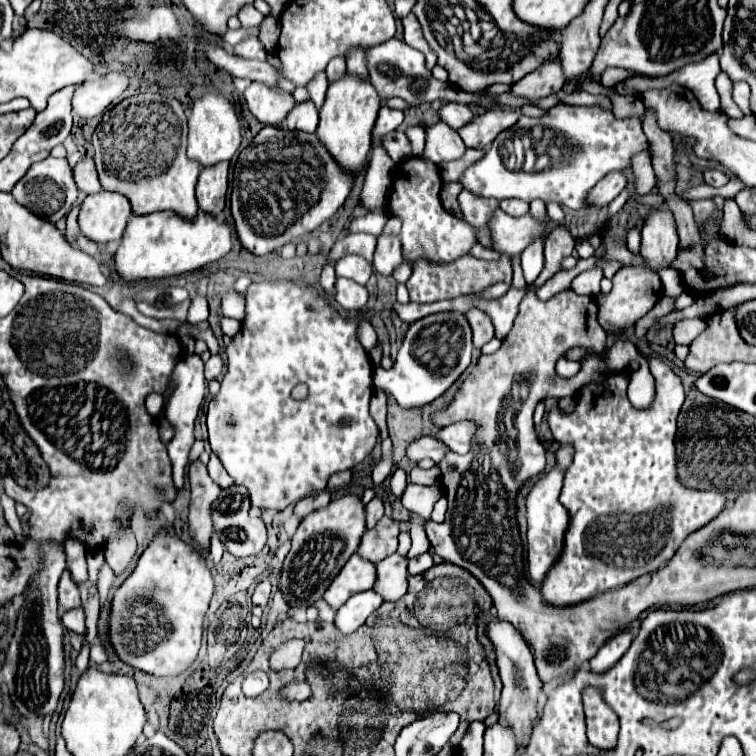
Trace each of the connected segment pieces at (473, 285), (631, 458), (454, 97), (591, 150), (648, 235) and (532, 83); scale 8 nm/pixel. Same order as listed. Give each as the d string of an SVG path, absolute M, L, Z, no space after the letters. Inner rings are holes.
M462 256L456 262L430 266L428 262L418 262L414 268L410 280L408 280L408 292L412 302L436 302L444 298L458 298L468 292L480 292L496 282L512 284L512 262L508 256L500 256L500 260L480 260L474 256Z
M650 358L650 372L654 376L656 394L646 410L638 410L626 398L628 374L612 374L600 384L586 384L576 396L576 410L562 414L554 408L548 414L548 424L554 438L560 444L574 444L576 454L572 466L566 470L560 504L568 510L570 524L564 534L564 550L548 570L540 594L550 606L574 606L602 594L606 590L620 588L634 578L658 570L666 564L688 534L706 526L724 508L720 492L700 492L680 486L676 478L676 418L684 402L684 388L680 378L658 358Z
M390 38L382 44L376 44L372 48L366 50L366 68L370 74L370 82L376 88L380 98L392 98L392 96L400 96L404 98L410 106L418 106L424 102L434 102L438 98L443 98L449 102L457 102L467 105L478 105L490 108L496 105L496 102L490 98L484 98L480 94L466 93L460 89L452 88L440 80L436 80L432 76L432 72L428 72L428 68L424 66L424 54L420 54L418 50L410 48L406 42L398 40L398 38Z
M556 104L540 118L522 116L516 122L514 128L506 130L504 134L500 134L494 140L494 144L486 152L486 158L478 160L476 164L472 164L470 168L464 170L460 182L472 194L480 194L484 198L496 198L498 202L506 200L506 198L520 198L520 200L526 200L526 202L540 198L544 204L558 202L560 206L580 210L580 208L584 208L586 194L592 186L596 186L608 172L628 170L632 166L632 158L640 152L648 152L650 158L652 158L648 138L644 136L638 118L620 120L612 114L612 110L604 110L600 106ZM534 126L552 128L554 132L562 134L564 144L572 146L572 152L568 152L566 156L562 156L562 160L558 164L550 164L542 172L526 174L522 170L520 172L508 170L506 164L504 164L504 156L502 156L500 148L518 128L534 128Z
M654 210L642 228L640 256L652 270L668 268L678 254L678 230L670 210Z
M556 54L554 58L546 60L544 66L536 68L534 72L530 72L522 80L518 80L512 88L512 92L534 100L534 98L544 98L544 96L550 96L550 94L562 90L564 84L566 84L564 70L560 64L560 56Z

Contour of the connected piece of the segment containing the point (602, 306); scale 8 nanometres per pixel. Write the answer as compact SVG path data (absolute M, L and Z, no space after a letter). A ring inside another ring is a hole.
M624 266L624 268L620 268L614 274L612 284L614 286L608 294L599 294L596 298L596 303L598 302L598 322L608 334L622 332L626 328L634 326L662 298L660 276L652 270L648 270L648 268L644 270L644 266Z

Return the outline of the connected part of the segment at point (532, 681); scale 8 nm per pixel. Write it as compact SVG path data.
M498 616L490 618L486 622L486 636L494 646L496 664L498 664L498 672L500 672L500 678L502 678L502 696L500 696L500 702L498 702L498 722L502 726L510 726L514 730L516 748L520 750L528 744L532 726L538 720L536 702L538 702L538 692L542 690L542 682L536 674L532 652L526 644L524 636L508 620L502 620Z

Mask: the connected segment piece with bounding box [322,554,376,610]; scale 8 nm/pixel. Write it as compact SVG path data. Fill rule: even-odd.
M352 554L352 558L344 564L322 598L332 610L338 610L350 596L372 588L374 576L374 564L364 562L362 558L358 558L358 554Z

